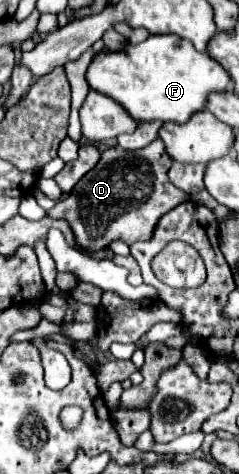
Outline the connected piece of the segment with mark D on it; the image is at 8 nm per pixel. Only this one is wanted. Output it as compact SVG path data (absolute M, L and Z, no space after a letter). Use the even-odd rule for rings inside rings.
M156 140L156 144L136 152L128 152L118 146L106 148L100 162L72 188L64 200L56 202L50 216L68 220L76 232L78 244L86 250L102 250L116 238L122 238L126 244L148 240L156 220L160 220L160 216L170 212L176 204L188 200L188 194L168 180L170 166L172 160L168 160L162 140Z

